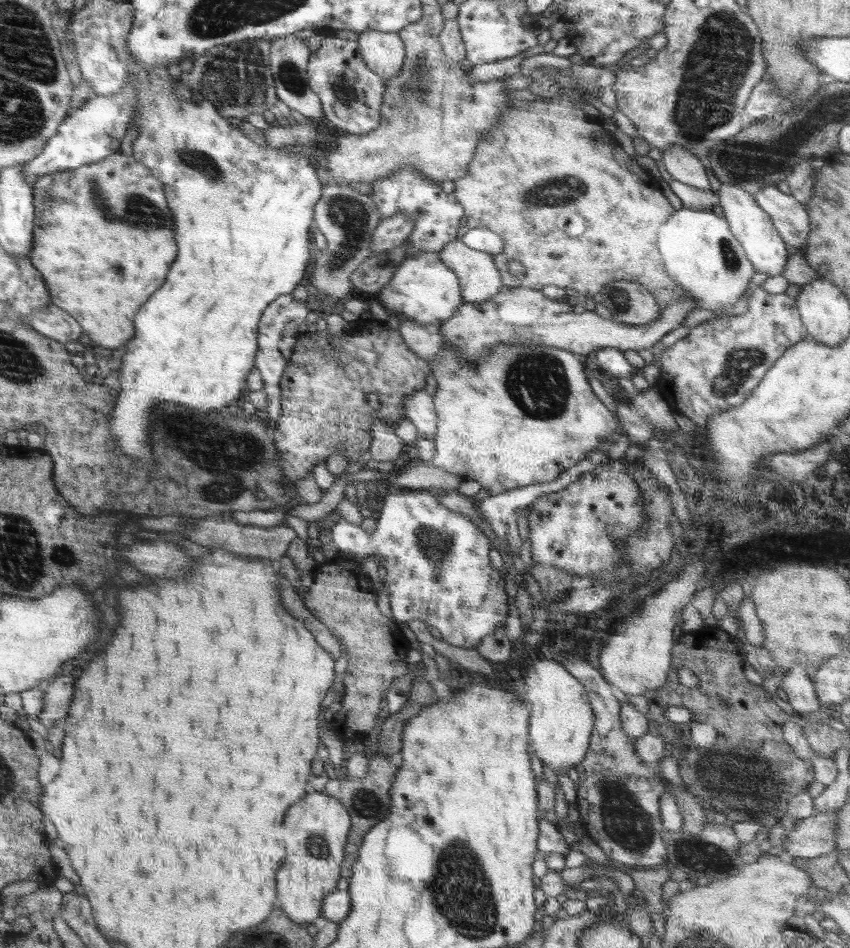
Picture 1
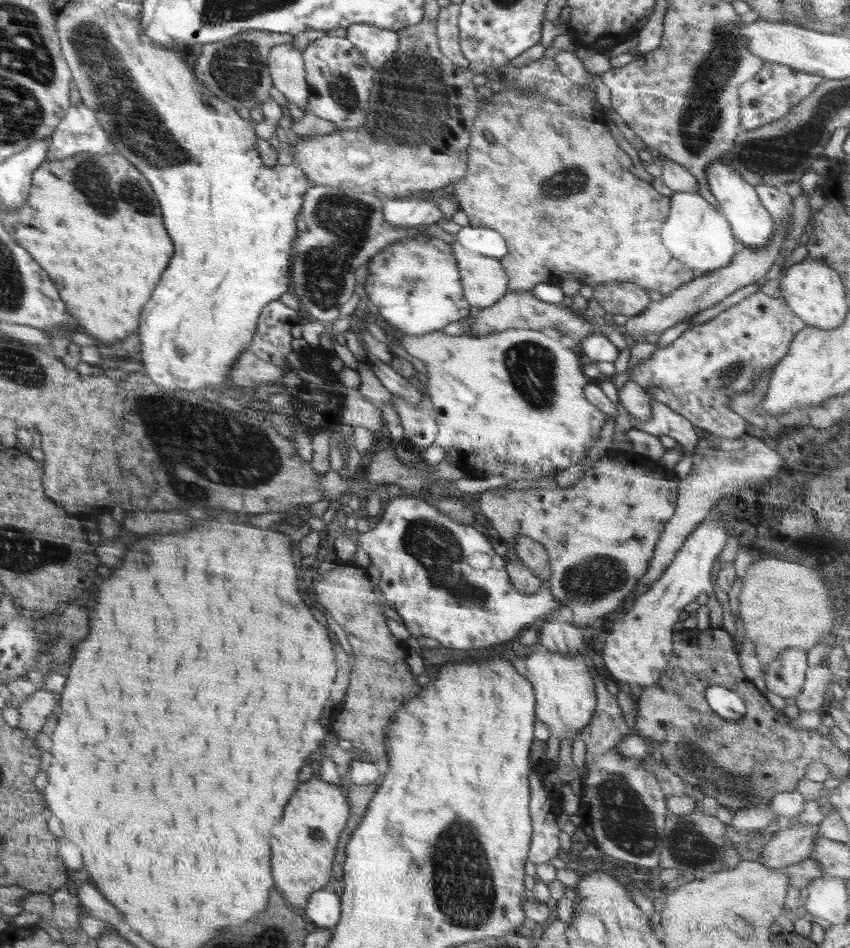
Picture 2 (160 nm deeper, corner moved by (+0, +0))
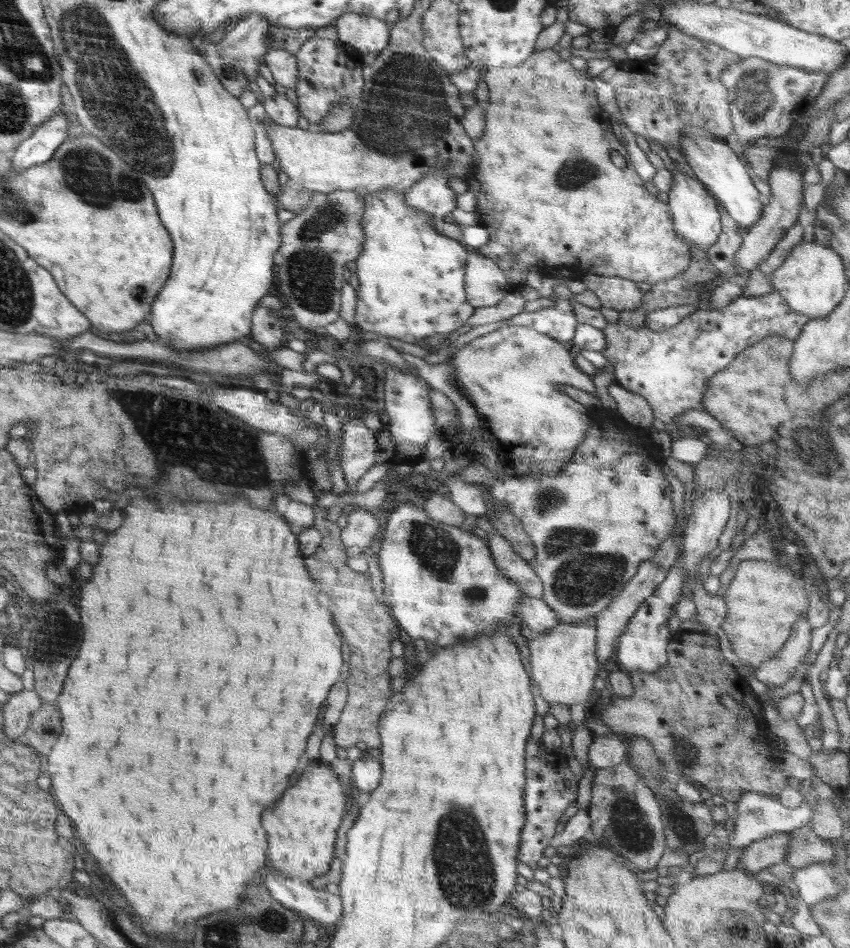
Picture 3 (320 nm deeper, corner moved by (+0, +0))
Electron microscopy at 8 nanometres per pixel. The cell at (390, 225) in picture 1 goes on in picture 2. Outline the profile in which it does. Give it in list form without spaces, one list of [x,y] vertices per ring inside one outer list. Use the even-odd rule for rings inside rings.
[[[429,196],[410,200],[392,199],[383,203],[383,216],[392,227],[414,227],[436,224],[442,219],[435,200]]]

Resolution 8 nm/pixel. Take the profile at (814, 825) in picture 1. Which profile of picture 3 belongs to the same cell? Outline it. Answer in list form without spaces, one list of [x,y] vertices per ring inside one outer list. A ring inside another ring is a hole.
[[[774,833],[745,846],[738,860],[738,867],[752,874],[767,869],[774,864],[782,863],[788,854],[791,834]]]

